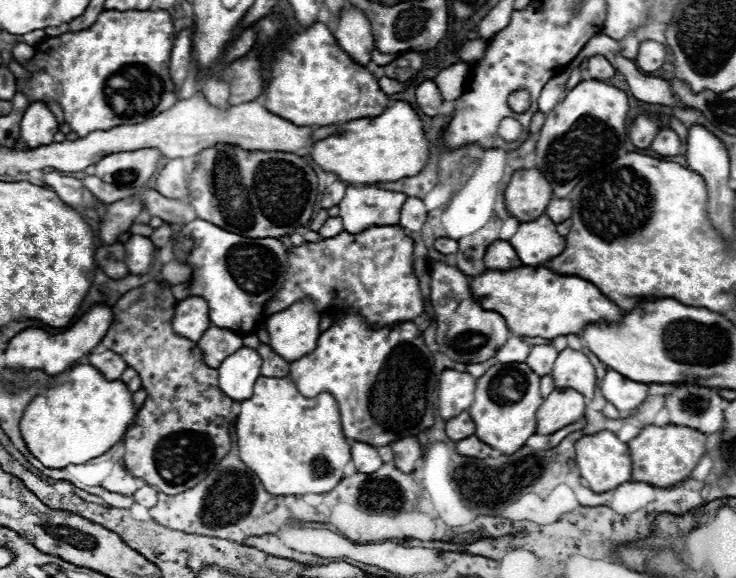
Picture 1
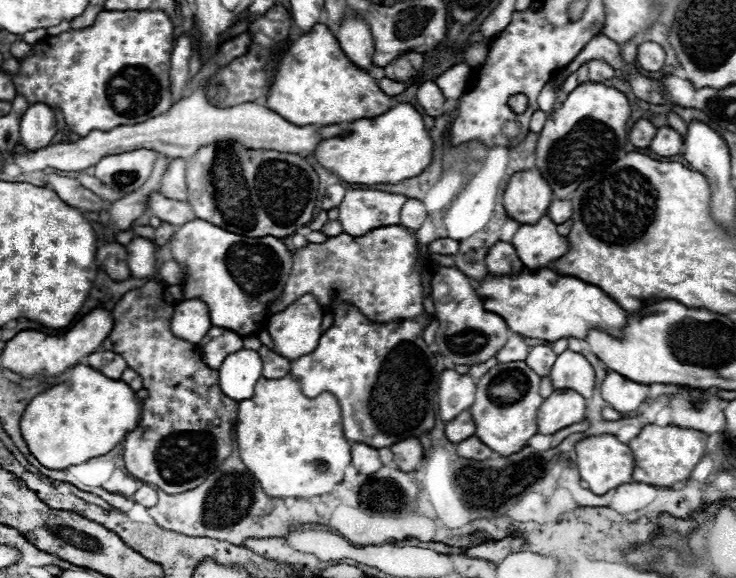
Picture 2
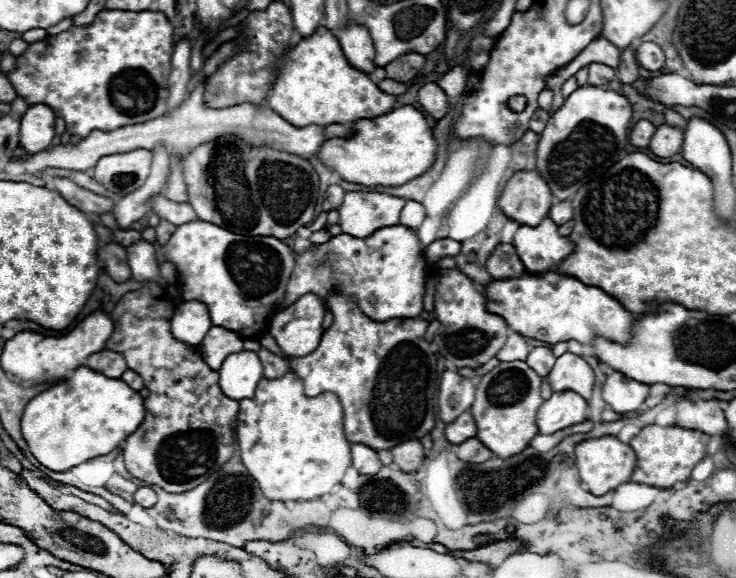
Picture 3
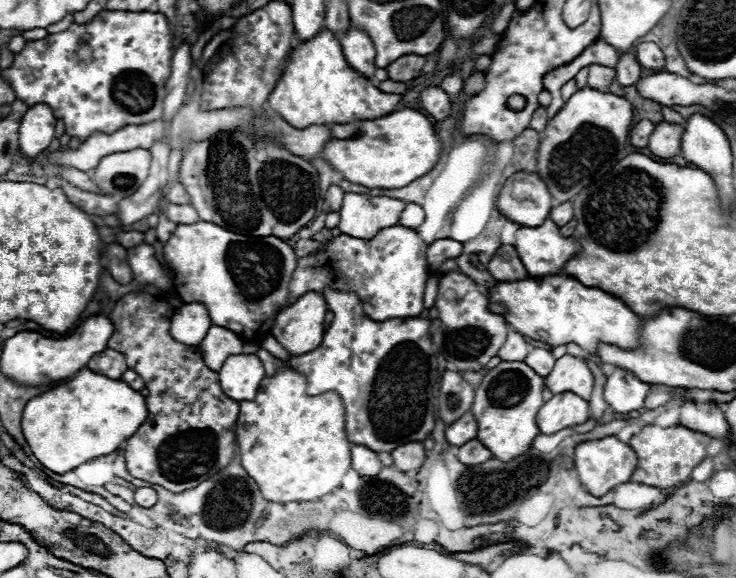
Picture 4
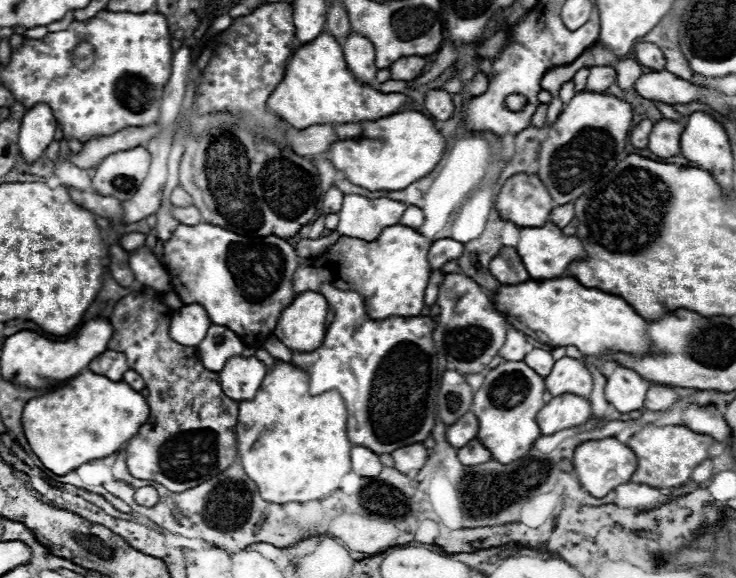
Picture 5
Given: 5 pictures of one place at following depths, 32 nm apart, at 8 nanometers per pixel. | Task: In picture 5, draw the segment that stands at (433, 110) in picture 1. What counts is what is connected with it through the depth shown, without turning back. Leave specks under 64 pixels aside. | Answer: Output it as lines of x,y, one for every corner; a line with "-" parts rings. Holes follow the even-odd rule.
428,90
424,94
424,106
436,120
448,120
454,112
452,96
446,90

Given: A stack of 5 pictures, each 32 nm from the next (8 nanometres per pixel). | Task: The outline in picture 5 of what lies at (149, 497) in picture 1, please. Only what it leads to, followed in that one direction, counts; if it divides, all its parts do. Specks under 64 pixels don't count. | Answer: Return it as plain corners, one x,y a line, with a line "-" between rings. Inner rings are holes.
144,486
144,488
138,488
138,490
136,490
134,500
136,500
140,506
154,506
154,504
158,502
158,492
156,492
152,486

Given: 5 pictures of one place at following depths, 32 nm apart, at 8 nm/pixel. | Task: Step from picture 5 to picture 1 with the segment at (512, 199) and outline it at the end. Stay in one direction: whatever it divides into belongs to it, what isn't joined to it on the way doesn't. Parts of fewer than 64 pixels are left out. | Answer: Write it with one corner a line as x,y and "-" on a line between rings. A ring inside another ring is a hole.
538,168
516,170
506,188
506,208
520,222
532,222
544,214
552,200
552,186

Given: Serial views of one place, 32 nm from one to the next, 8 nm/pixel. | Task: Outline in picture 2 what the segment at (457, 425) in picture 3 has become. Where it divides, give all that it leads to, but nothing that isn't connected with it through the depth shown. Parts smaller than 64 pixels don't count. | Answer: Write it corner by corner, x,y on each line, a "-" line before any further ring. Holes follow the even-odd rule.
468,410
462,412
460,416
456,416
454,420
446,422
446,436
448,436
448,440
452,440
456,444
474,436
474,434
476,434
476,426
474,426
474,420
468,414

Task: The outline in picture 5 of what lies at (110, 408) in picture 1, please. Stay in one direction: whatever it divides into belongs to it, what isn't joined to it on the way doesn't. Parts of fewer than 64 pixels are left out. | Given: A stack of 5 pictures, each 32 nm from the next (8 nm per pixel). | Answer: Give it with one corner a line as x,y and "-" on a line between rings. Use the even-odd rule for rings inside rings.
84,370
64,386
40,398
32,398
24,406
22,426
26,440
40,462
54,474
64,476
90,460
118,452
138,434
140,426
148,420
148,414
146,398
126,382
112,382
102,374

